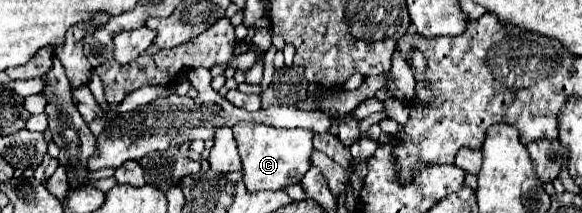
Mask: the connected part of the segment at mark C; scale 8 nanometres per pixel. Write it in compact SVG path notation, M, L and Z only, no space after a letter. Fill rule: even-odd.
M241 121L231 127L235 141L241 149L241 163L243 163L243 177L245 187L249 191L263 191L263 189L283 189L285 185L293 185L307 173L309 159L311 159L311 139L313 131L307 129L277 129L261 123Z

